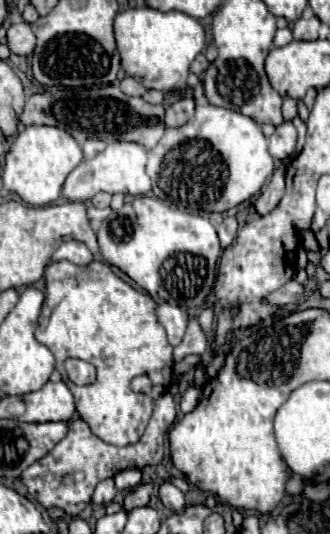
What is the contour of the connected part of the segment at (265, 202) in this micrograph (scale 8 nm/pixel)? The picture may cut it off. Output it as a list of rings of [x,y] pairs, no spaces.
[[[278,167],[278,169],[274,171],[270,183],[262,189],[260,197],[256,199],[256,203],[254,203],[256,211],[258,211],[260,215],[270,213],[270,211],[276,207],[276,203],[280,203],[282,195],[284,195],[284,167]]]

